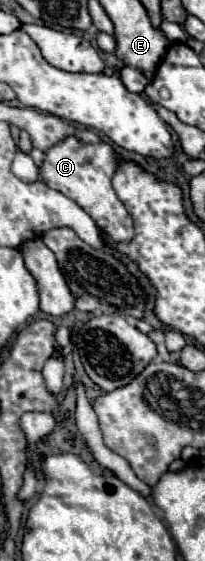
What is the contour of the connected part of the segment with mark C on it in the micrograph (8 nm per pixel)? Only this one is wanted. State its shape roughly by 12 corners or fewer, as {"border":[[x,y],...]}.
{"border":[[67,137],[39,179],[73,199],[113,241],[133,219],[111,187],[115,149]]}

